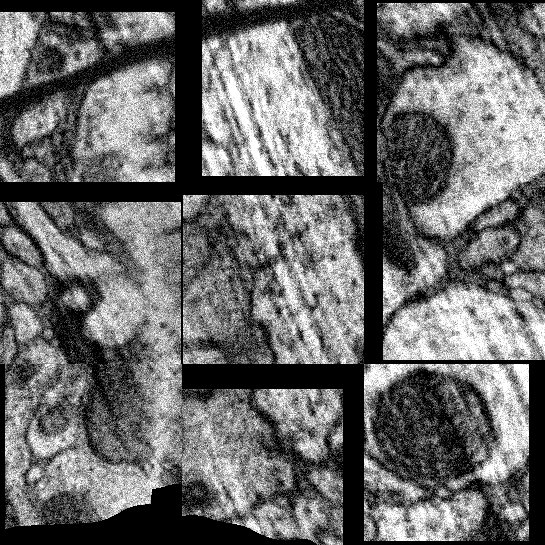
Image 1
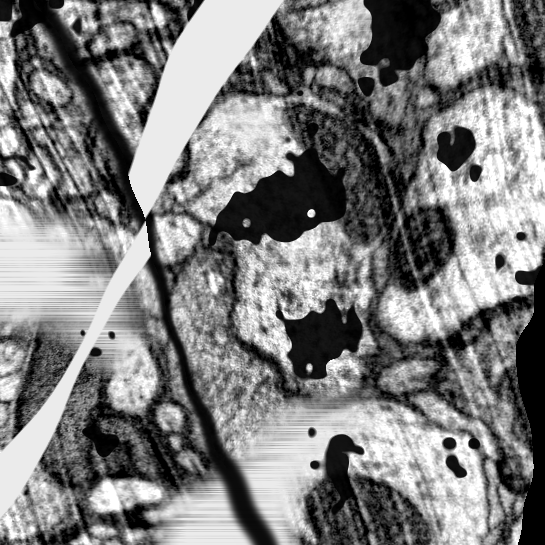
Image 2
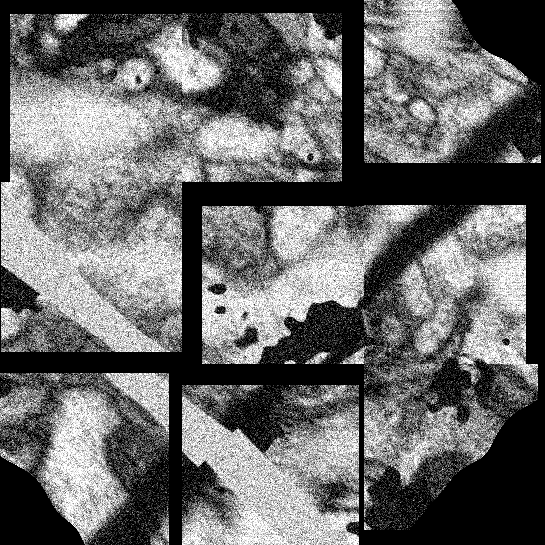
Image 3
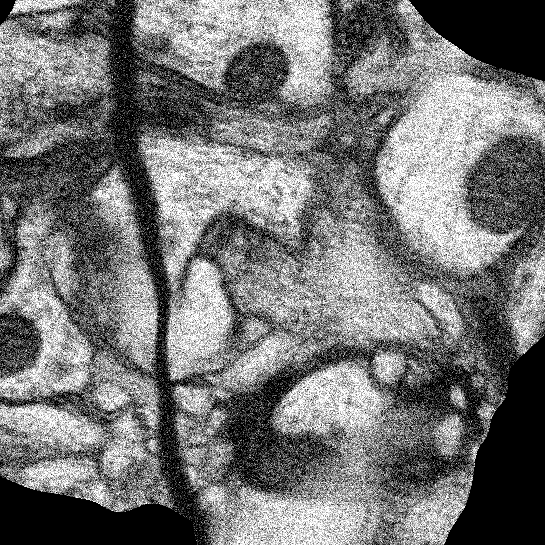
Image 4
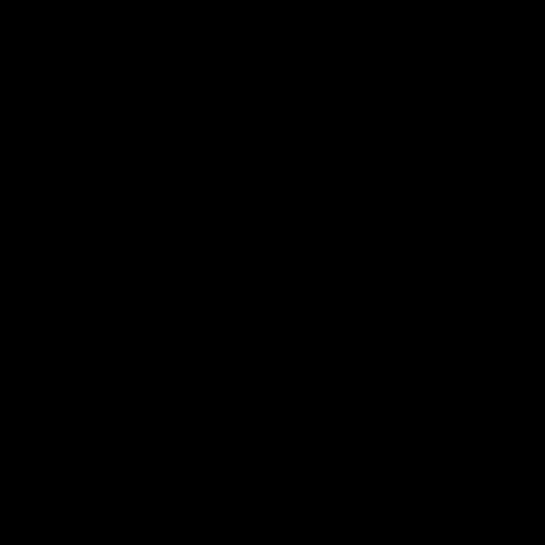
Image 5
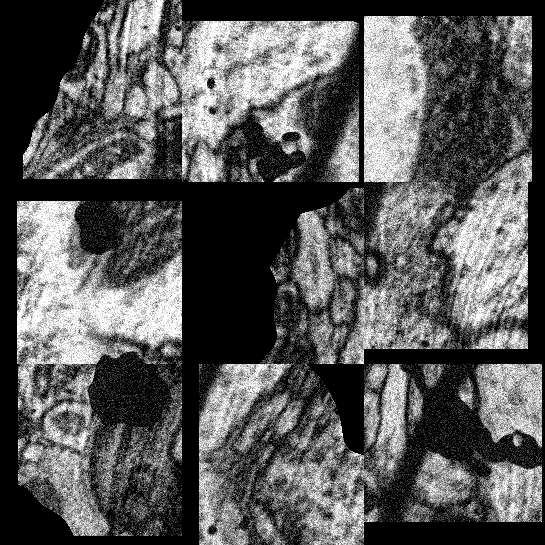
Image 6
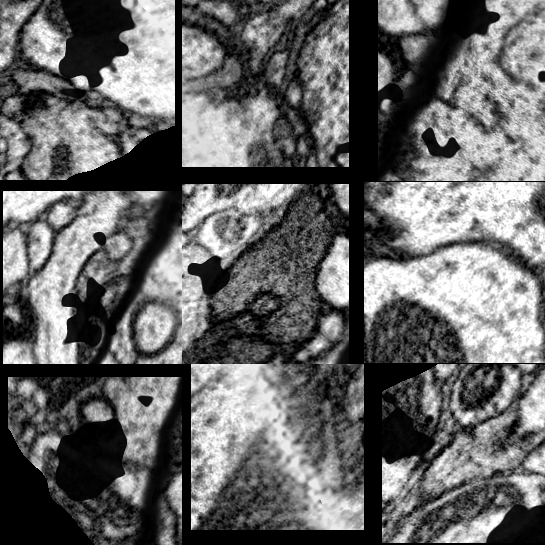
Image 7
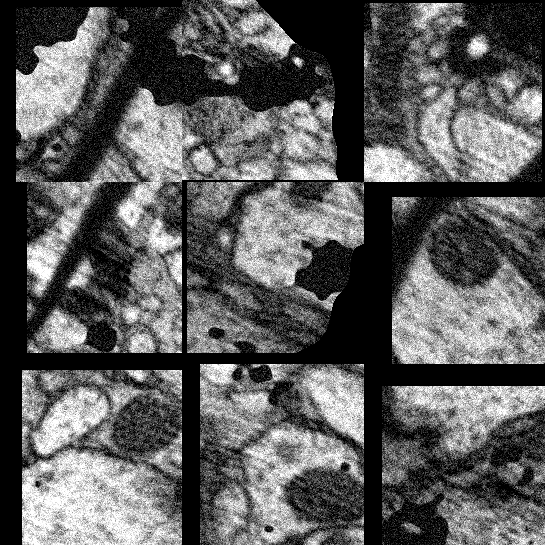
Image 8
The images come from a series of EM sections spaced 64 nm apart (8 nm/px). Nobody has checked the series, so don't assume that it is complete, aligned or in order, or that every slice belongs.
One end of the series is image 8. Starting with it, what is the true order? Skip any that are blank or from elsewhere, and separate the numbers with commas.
8, 4, 3, 2, 6, 7, 1

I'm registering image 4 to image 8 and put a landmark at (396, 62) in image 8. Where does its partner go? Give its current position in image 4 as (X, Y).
(501, 362)

